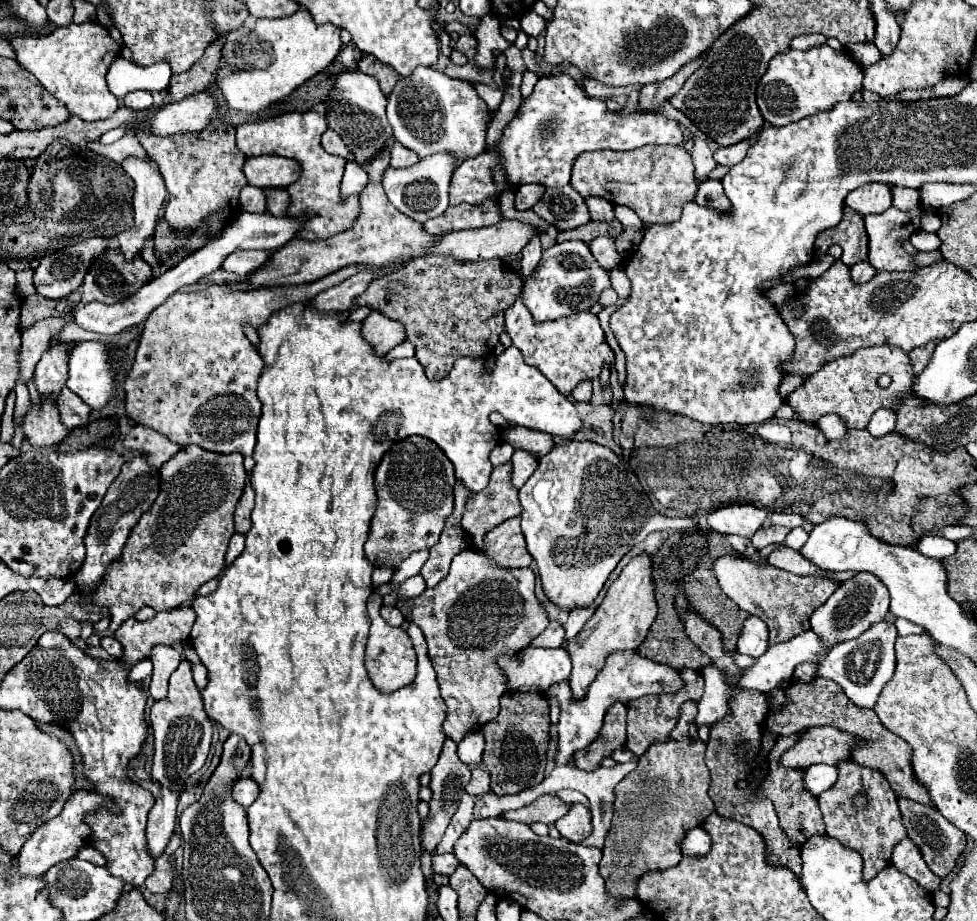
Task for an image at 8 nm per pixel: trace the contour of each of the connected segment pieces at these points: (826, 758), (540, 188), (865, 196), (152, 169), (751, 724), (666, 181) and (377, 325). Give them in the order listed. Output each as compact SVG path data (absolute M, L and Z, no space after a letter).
M814 726L800 734L796 744L780 756L780 766L784 768L806 768L812 764L836 764L850 756L850 746L854 746L854 736L840 732L830 726Z
M522 184L516 190L516 208L518 210L530 210L536 200L540 200L540 196L546 192L544 184Z
M874 182L874 184L866 184L862 188L856 188L846 196L846 206L860 212L862 216L886 212L892 206L890 184Z
M126 158L122 162L124 172L134 180L134 194L132 194L132 206L134 206L134 226L122 234L118 234L118 242L120 242L120 250L126 256L126 260L132 260L134 256L140 256L142 252L142 244L146 244L146 238L152 238L154 234L154 226L158 220L158 212L162 208L162 202L166 198L166 186L164 180L158 172L156 166L138 160L138 158Z
M738 692L738 696L734 696L734 704L730 704L730 716L726 716L726 720L718 720L718 724L714 724L714 728L710 730L708 748L706 748L706 766L710 768L712 782L710 782L708 794L714 800L718 814L738 820L742 824L748 824L758 834L762 834L762 838L768 844L768 862L770 864L788 866L792 872L796 872L796 876L800 876L800 868L802 868L800 848L796 848L788 840L788 836L782 832L782 828L778 826L778 816L776 816L770 800L752 798L754 782L748 782L750 770L746 766L742 766L742 762L738 762L738 758L734 754L738 742L746 742L748 750L752 754L758 752L760 738L762 738L760 722L766 718L766 714L768 714L768 700L766 700L764 692Z
M642 146L628 152L598 150L582 152L574 160L570 184L586 196L602 196L610 204L632 208L644 224L668 224L680 218L682 206L692 202L698 190L694 164L682 146Z
M370 312L362 322L362 338L372 344L378 356L384 356L394 346L402 344L406 336L404 336L404 326L400 322L390 320L380 312Z

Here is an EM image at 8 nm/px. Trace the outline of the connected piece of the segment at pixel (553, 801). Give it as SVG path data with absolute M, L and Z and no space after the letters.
M546 794L546 796L540 796L536 802L528 804L526 808L502 812L502 818L504 820L514 820L514 822L524 822L524 824L542 822L542 824L550 826L558 818L562 818L566 812L568 812L568 804L564 804L554 794Z

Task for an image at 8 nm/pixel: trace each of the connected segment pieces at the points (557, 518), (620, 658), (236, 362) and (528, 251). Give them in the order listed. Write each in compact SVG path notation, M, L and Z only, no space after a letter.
M566 440L564 444L554 444L546 456L538 458L538 468L518 494L522 504L522 532L528 552L538 564L544 592L552 602L568 610L592 604L622 556L634 544L642 542L650 532L689 530L697 526L697 522L691 518L666 518L658 510L654 512L648 494L628 464L620 460L610 448L588 440Z
M614 652L606 658L606 664L602 672L596 676L596 680L586 690L586 696L582 700L574 700L570 692L568 680L562 684L556 684L546 692L548 698L556 698L560 706L560 718L558 718L558 756L556 764L566 764L572 754L580 748L586 748L600 732L602 718L606 710L616 702L628 702L630 698L640 698L646 694L666 694L666 692L678 692L682 688L682 678L678 670L670 668L668 664L658 664L654 660L646 660L644 656L638 656L638 652Z
M348 266L318 282L300 286L242 292L226 284L212 284L206 290L174 292L144 322L146 328L142 328L132 370L124 382L128 418L162 432L180 446L198 444L220 454L252 454L262 414L256 388L264 360L258 348L246 338L244 326L258 330L282 306L312 300L360 268Z
M536 232L536 234L530 238L530 242L526 244L526 248L522 248L522 260L520 260L522 276L530 276L530 272L538 266L540 256L542 256L542 248L540 248L538 232Z

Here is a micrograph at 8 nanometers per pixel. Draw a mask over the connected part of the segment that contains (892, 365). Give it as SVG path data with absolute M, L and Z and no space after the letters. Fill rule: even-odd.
M874 346L822 366L788 396L788 404L798 410L802 422L814 424L820 416L834 412L844 418L848 428L866 428L878 408L898 408L898 396L910 390L912 380L914 376L910 370L908 354L892 346ZM882 374L888 374L892 378L892 384L888 388L878 386L878 378Z

